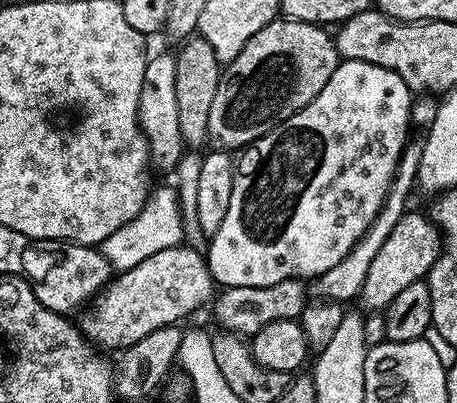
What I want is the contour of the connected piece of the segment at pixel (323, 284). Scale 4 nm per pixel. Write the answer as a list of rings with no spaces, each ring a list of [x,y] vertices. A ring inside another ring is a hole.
[[[415,141],[410,142],[397,166],[395,177],[389,186],[387,197],[383,201],[383,205],[379,209],[379,213],[375,217],[375,221],[367,229],[367,233],[363,233],[363,237],[351,249],[351,253],[347,253],[347,257],[343,257],[343,261],[339,261],[339,265],[334,265],[333,268],[327,269],[327,273],[318,275],[312,280],[311,291],[314,296],[320,297],[325,301],[332,301],[342,305],[349,303],[360,296],[363,289],[363,281],[367,281],[367,269],[371,269],[371,261],[375,261],[375,253],[379,253],[379,248],[382,247],[383,241],[387,237],[387,233],[391,233],[391,229],[395,229],[395,225],[402,217],[405,216],[409,194],[415,191],[417,181],[417,170],[419,169],[419,161],[421,160],[421,143]]]

